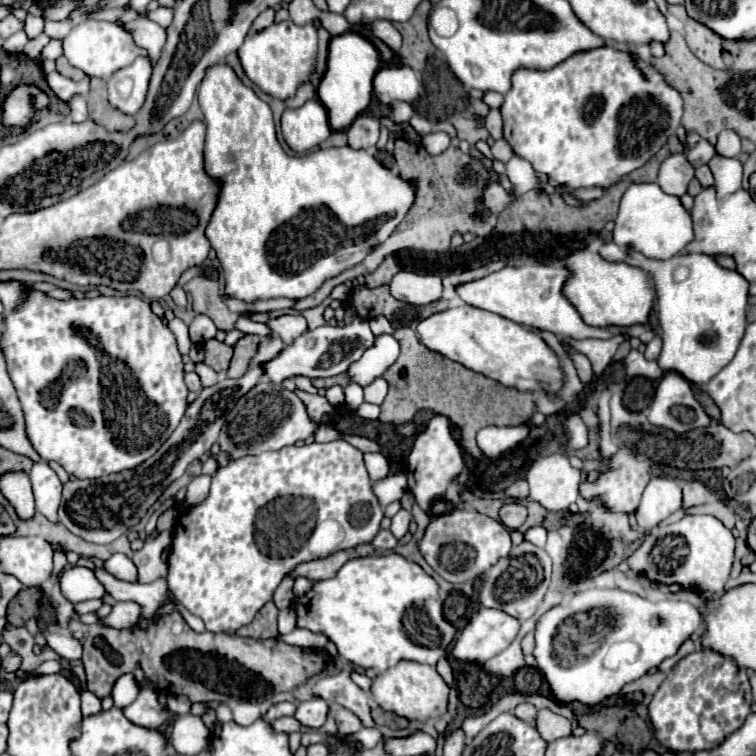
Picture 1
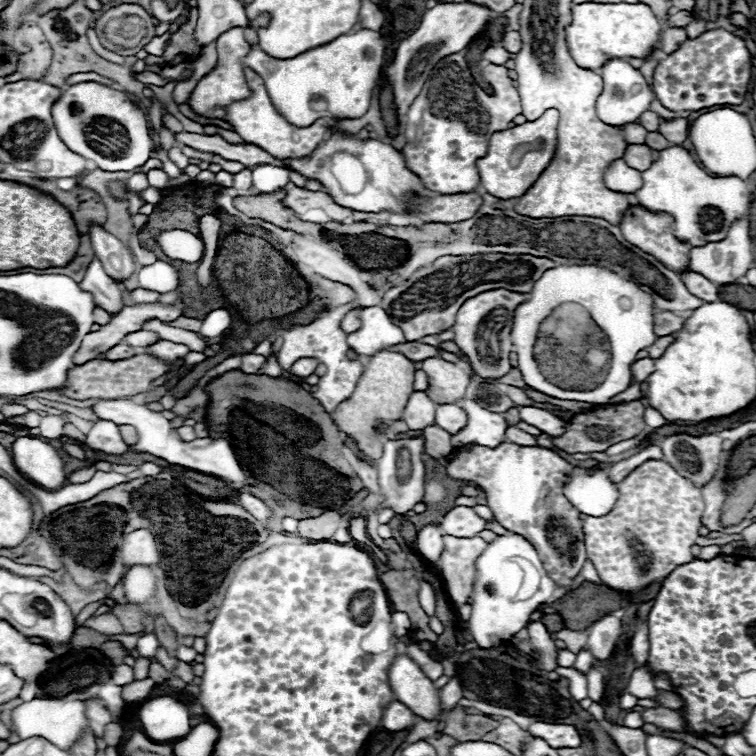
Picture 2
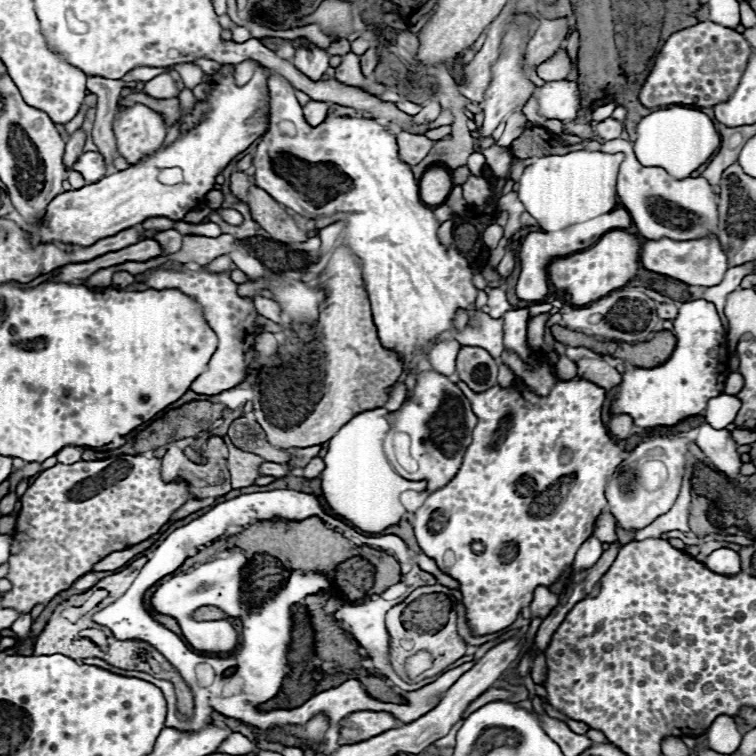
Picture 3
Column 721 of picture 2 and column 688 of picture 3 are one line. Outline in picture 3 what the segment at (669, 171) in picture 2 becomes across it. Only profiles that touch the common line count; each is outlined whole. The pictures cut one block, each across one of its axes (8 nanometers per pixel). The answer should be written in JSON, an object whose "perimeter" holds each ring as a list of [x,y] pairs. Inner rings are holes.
{"perimeter":[[[622,138],[604,140],[600,150],[624,154],[618,172],[618,196],[638,226],[640,236],[646,240],[660,240],[660,236],[668,236],[672,240],[696,240],[696,236],[718,234],[718,210],[708,180],[702,176],[676,180],[664,168],[642,166],[634,156],[632,142]]]}

